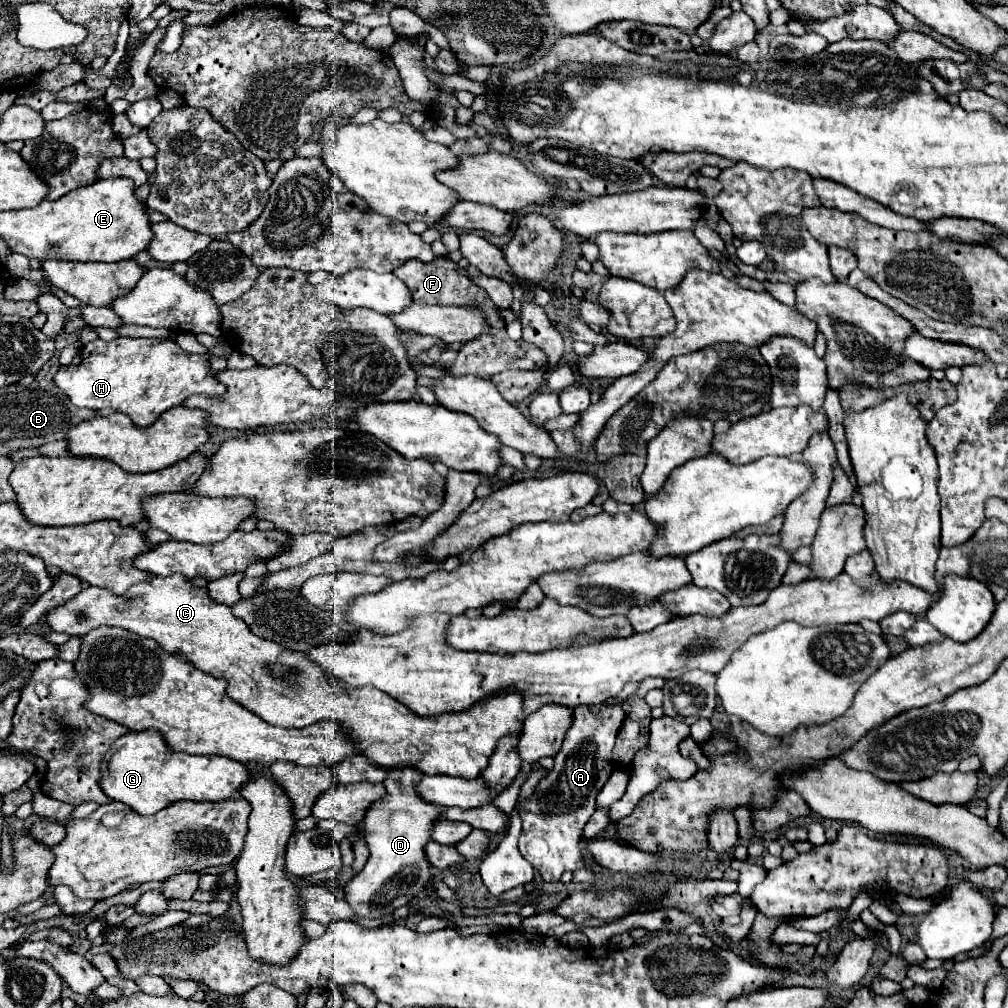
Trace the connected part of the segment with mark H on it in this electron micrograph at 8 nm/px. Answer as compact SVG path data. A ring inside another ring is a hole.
M116 337L112 341L96 339L86 343L70 365L62 365L54 377L54 383L70 397L76 407L88 409L114 409L130 415L130 419L138 427L152 425L164 411L182 405L192 395L208 395L222 397L226 387L212 375L210 357L208 355L192 355L180 349L172 339L144 339L144 337Z

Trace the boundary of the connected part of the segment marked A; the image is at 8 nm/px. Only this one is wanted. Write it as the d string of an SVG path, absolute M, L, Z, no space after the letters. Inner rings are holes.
M620 703L578 705L572 709L572 725L566 733L560 753L554 757L554 769L540 779L532 797L518 803L522 817L522 835L518 849L548 883L558 883L564 871L584 867L580 841L586 821L596 809L596 795L614 771L612 749L622 727L626 711Z

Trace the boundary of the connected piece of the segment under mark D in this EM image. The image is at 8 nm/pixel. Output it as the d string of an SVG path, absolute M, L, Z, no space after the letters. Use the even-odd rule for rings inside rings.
M412 767L390 769L384 781L386 795L370 805L364 817L364 839L370 849L368 863L346 885L346 903L356 917L380 919L388 917L394 909L408 905L424 887L430 885L432 873L424 857L424 841L430 841L428 829L432 821L440 819L440 807L428 805L416 797L416 785L424 777Z

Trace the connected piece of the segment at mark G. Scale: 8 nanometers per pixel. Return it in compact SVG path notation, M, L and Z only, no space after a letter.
M154 729L146 731L128 731L122 735L116 743L112 743L112 749L106 753L104 769L102 769L102 789L104 793L114 799L122 801L128 807L132 807L140 815L152 815L160 809L164 809L168 803L190 799L190 801L226 801L232 799L232 795L248 781L248 767L240 761L220 757L220 755L188 755L188 753L176 753L170 751L164 735L156 733Z

